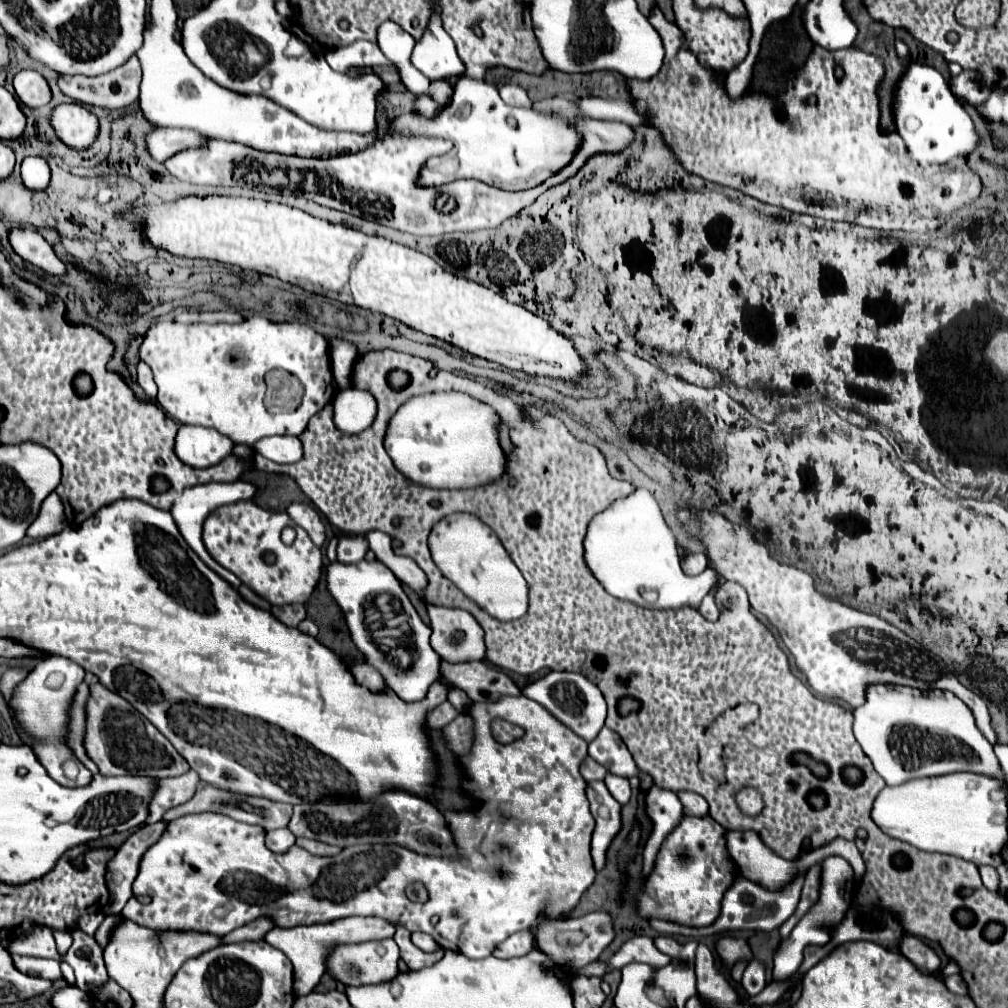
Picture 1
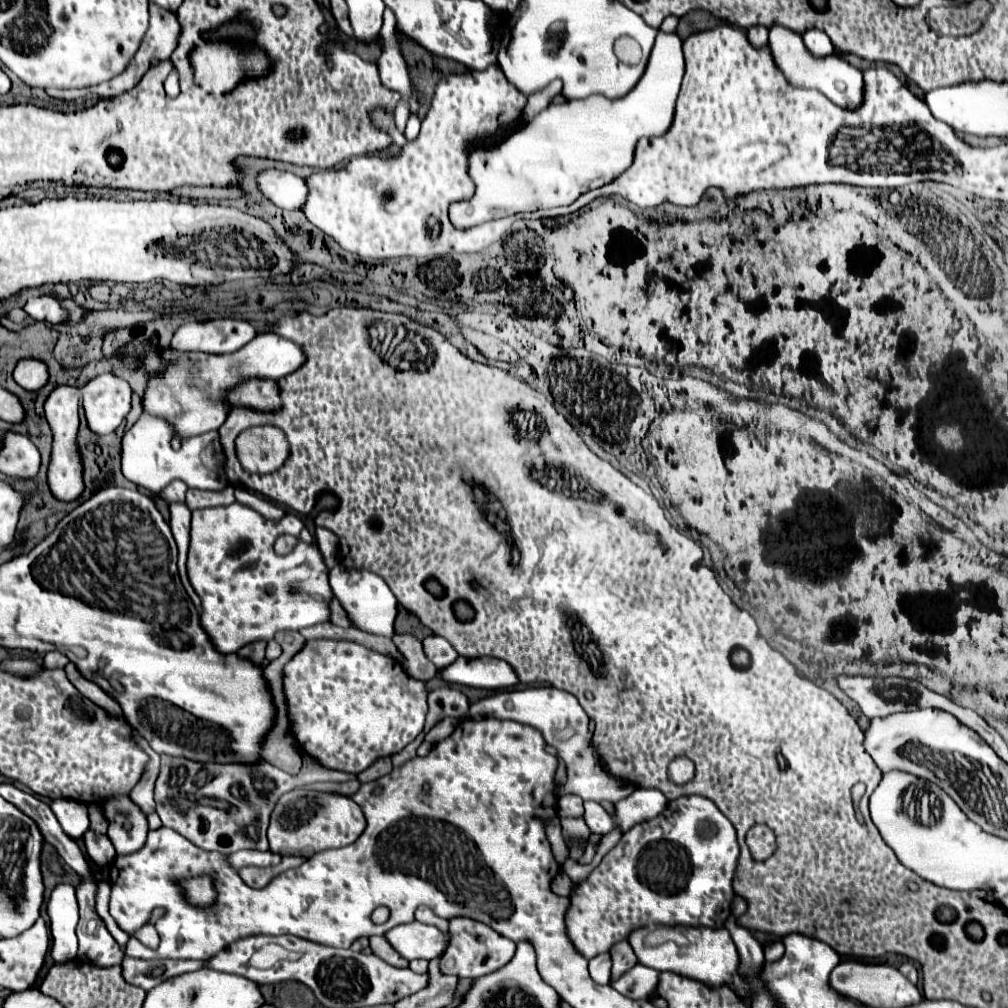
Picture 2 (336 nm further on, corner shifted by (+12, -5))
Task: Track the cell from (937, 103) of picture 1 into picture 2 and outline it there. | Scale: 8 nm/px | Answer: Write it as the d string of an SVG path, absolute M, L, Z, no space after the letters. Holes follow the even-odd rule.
M771 26L769 28L769 42L767 42L771 56L785 56L785 76L787 82L795 88L815 88L823 92L831 102L843 106L843 108L857 108L859 100L863 100L863 74L855 66L851 66L847 60L831 54L831 56L813 56L803 36L795 30L789 30L785 26Z

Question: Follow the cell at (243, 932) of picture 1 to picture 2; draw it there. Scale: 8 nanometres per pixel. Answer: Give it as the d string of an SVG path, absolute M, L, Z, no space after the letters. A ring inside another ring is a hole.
M125 956L121 962L121 974L125 982L135 984L149 992L161 982L185 972L195 972L201 966L203 966L201 960L137 960Z

